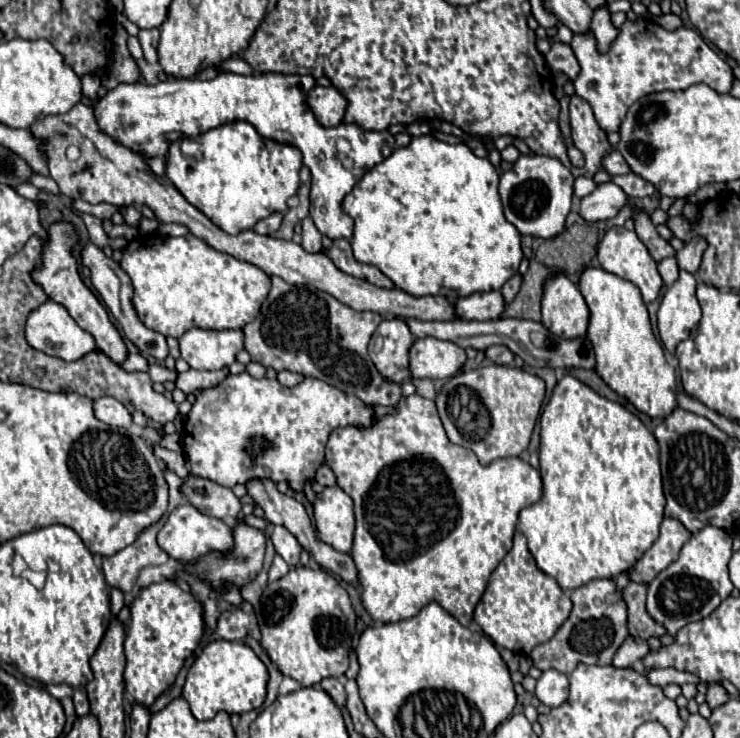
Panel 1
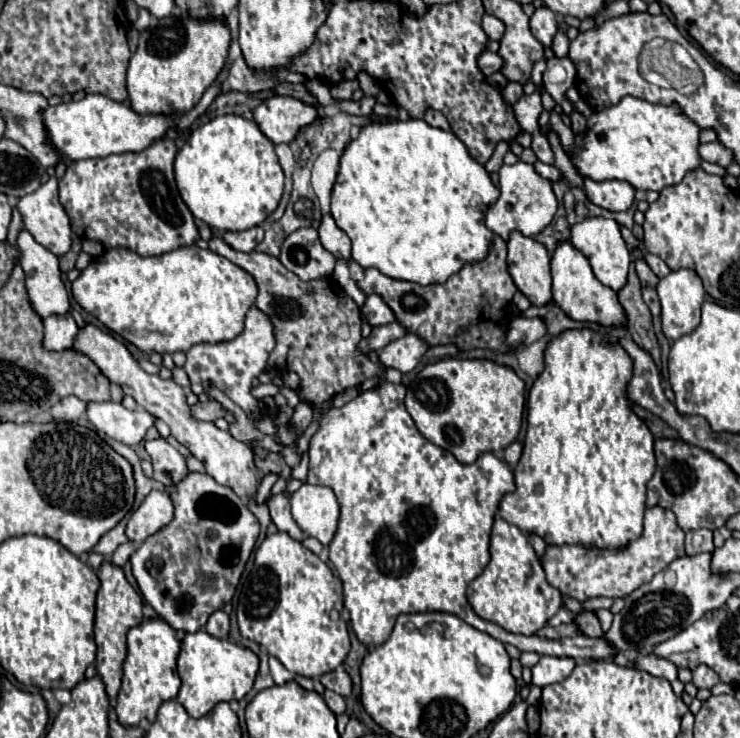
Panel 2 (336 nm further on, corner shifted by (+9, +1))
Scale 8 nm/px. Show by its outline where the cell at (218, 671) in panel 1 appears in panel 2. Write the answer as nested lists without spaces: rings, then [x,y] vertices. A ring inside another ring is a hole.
[[[198,630],[186,634],[182,640],[182,650],[178,656],[178,674],[182,678],[182,686],[176,700],[186,708],[192,718],[200,718],[208,714],[218,702],[244,698],[258,674],[258,656],[240,644],[214,638],[206,630]]]

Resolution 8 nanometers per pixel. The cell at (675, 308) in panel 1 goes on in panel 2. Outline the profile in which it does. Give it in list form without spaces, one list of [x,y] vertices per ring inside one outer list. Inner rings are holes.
[[[676,270],[670,272],[668,276],[660,278],[658,286],[658,298],[662,304],[662,332],[668,340],[678,340],[680,336],[692,332],[698,324],[700,324],[700,306],[704,302],[706,290],[702,286],[702,280],[698,278],[698,274],[694,274],[694,270]]]

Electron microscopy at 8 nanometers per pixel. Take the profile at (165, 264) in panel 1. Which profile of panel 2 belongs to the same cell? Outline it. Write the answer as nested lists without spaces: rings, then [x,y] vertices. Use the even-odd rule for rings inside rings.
[[[180,246],[160,256],[140,256],[128,248],[110,248],[94,258],[80,278],[72,282],[72,294],[78,304],[94,314],[108,330],[120,334],[142,352],[186,352],[200,342],[226,342],[244,330],[244,318],[256,302],[256,282],[246,270],[234,266],[230,260],[198,246]]]

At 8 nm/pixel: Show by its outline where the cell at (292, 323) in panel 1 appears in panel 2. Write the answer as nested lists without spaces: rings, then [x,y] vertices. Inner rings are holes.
[[[216,232],[212,234],[208,244],[212,252],[244,268],[256,280],[258,284],[256,308],[270,318],[276,338],[276,348],[270,352],[268,366],[274,370],[278,368],[294,370],[300,376],[298,396],[304,402],[320,404],[324,400],[332,400],[336,394],[344,392],[350,386],[358,386],[368,378],[386,374],[386,366],[382,366],[380,360],[372,362],[360,350],[362,340],[360,308],[336,282],[332,280],[302,282],[296,274],[290,274],[290,270],[286,270],[278,258],[258,252],[238,254],[238,250],[230,250],[230,246],[222,242],[222,234]]]

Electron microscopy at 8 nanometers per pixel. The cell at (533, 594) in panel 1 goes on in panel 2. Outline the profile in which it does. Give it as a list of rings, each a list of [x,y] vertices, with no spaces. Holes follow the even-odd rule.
[[[496,518],[492,526],[490,556],[492,558],[484,572],[468,586],[470,606],[480,618],[502,626],[506,632],[534,636],[558,612],[562,594],[548,584],[544,568],[524,532],[502,518]]]

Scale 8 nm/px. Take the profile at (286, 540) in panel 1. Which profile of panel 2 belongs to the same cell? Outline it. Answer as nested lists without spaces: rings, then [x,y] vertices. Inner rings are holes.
[[[282,492],[278,496],[272,496],[268,500],[268,508],[270,508],[270,516],[272,516],[272,522],[276,524],[276,528],[280,532],[286,532],[290,534],[294,540],[302,542],[304,540],[304,532],[298,528],[296,520],[292,518],[290,514],[290,500],[288,500],[288,494]]]

